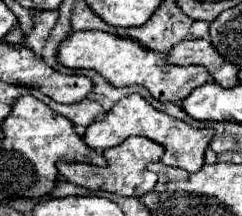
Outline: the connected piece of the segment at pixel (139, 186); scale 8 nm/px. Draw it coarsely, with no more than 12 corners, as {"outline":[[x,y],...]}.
{"outline":[[129,137],[105,149],[107,167],[59,161],[71,183],[141,197],[157,183],[163,145]]}

